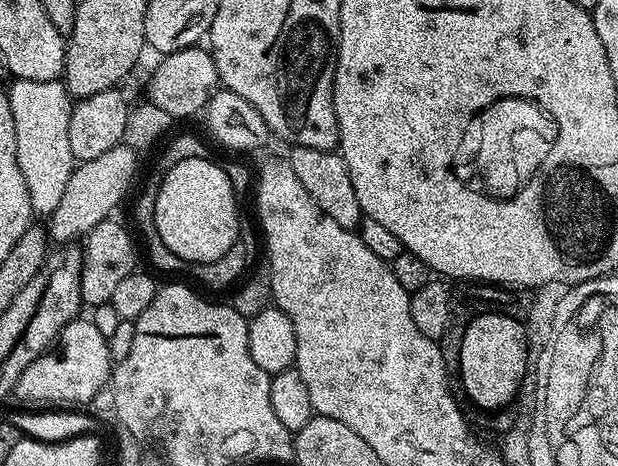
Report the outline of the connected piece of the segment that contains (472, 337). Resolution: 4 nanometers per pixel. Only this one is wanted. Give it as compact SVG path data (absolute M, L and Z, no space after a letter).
M513 314L476 315L465 324L461 342L459 379L473 404L496 413L519 391L517 380L525 376L525 328Z

